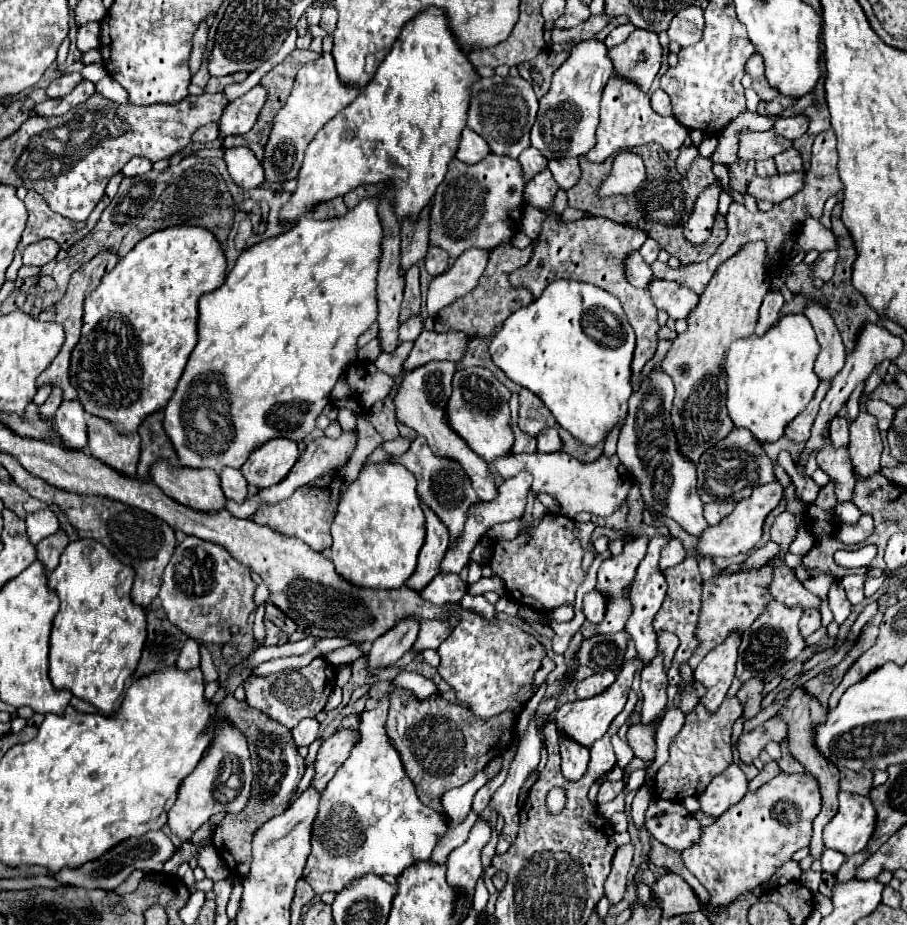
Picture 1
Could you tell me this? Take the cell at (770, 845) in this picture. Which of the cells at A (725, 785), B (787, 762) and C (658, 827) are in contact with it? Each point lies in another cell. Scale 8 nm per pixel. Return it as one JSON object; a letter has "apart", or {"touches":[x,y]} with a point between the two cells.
{"A":{"touches":[733,806]},"B":{"touches":[793,773]},"C":{"touches":[695,843]}}

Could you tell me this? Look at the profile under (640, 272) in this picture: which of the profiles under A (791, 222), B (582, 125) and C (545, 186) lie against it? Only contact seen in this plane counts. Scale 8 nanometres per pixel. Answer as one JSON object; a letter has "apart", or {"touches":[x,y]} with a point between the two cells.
{"A":{"touches":[651,271]},"B":"apart","C":{"touches":[625,273]}}

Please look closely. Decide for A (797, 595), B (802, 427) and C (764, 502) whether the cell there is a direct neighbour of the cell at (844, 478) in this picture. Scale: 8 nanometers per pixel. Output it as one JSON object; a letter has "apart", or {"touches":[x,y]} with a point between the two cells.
{"A":"apart","B":"apart","C":"apart"}

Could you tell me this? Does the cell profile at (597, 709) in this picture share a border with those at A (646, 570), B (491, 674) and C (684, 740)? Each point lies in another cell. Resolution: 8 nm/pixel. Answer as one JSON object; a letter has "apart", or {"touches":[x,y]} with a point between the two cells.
{"A":{"touches":[640,660]},"B":"apart","C":"apart"}

